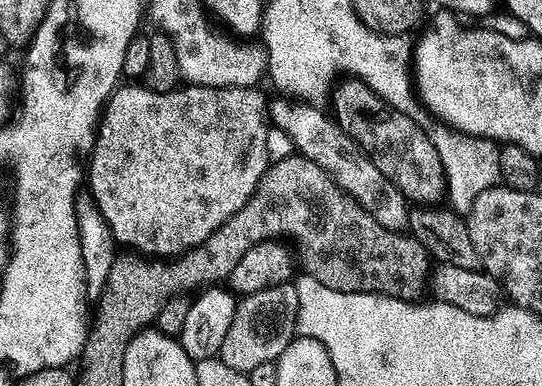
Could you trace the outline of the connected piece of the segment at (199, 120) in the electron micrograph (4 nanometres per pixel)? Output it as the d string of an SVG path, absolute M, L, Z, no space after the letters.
M144 84L125 85L118 85L103 107L91 151L93 159L87 162L87 186L89 182L88 189L97 202L99 212L103 212L103 220L107 220L113 239L122 247L132 248L145 256L180 256L185 251L200 246L227 219L235 216L235 212L255 192L259 180L265 175L265 169L271 165L267 154L267 134L271 127L267 98L260 94L260 89L252 86L190 86L185 84L176 90L155 92Z

